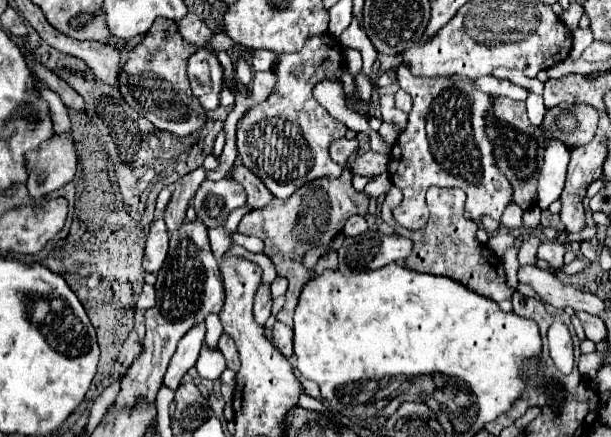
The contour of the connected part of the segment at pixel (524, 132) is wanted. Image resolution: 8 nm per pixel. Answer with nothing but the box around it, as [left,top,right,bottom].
[486,97,546,209]

